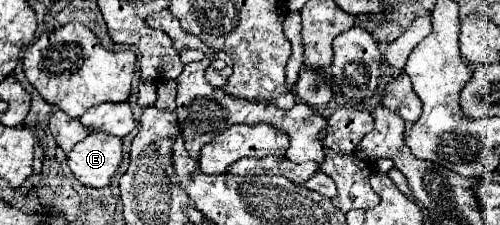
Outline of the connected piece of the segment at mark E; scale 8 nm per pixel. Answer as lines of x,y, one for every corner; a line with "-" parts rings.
90,132
68,154
68,168
82,186
102,188
122,162
122,140
106,132

